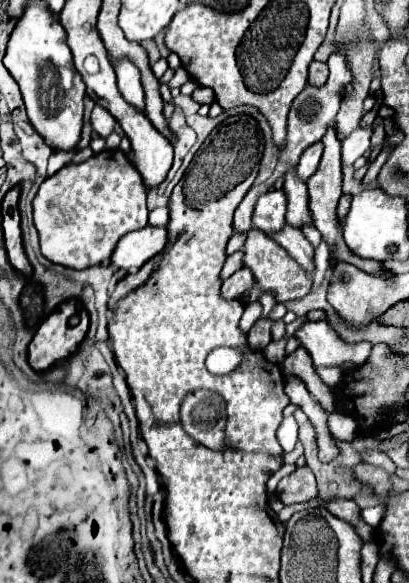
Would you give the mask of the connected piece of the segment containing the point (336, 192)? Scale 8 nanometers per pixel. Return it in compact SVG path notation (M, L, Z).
M335 124L331 128L327 128L325 136L323 136L323 158L319 162L319 168L317 172L307 180L307 188L309 188L309 208L311 208L311 214L313 214L313 220L315 220L315 228L321 232L323 240L327 242L329 246L329 254L331 258L335 260L343 260L343 262L349 262L357 268L361 268L363 272L371 274L371 276L379 276L379 278L393 278L391 272L383 272L383 268L379 268L379 262L375 260L359 260L359 256L355 256L347 244L343 244L343 236L341 236L341 222L339 222L339 216L337 216L337 202L343 194L343 170L341 170L341 140L335 136Z

